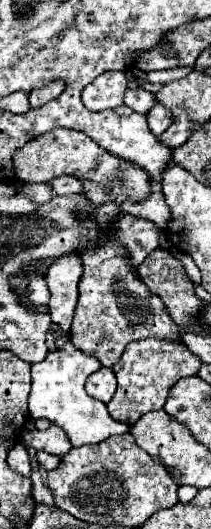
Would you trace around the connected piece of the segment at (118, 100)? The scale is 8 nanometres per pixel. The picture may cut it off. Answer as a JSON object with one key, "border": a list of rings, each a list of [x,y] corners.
{"border":[[[106,71],[84,87],[82,101],[90,111],[116,109],[124,105],[126,83],[128,79],[124,71]]]}

